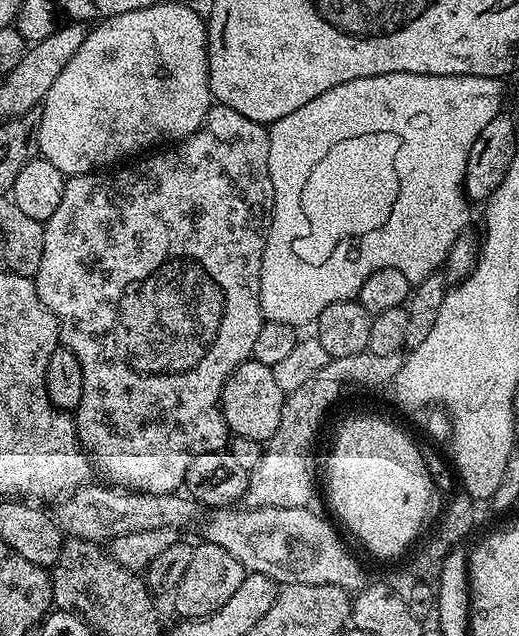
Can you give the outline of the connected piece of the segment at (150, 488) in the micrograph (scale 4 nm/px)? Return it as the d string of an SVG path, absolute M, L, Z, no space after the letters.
M214 103L198 132L185 137L176 146L154 151L149 154L154 156L146 155L141 158L146 160L138 159L137 168L117 166L112 170L98 170L68 177L63 199L55 209L55 214L51 214L51 218L44 221L43 262L39 262L35 277L37 293L43 306L47 306L51 314L55 314L60 343L67 350L71 350L75 358L79 358L79 366L83 370L83 396L79 398L79 406L75 409L77 437L82 448L89 453L96 475L106 476L101 478L110 485L128 486L132 491L151 494L176 493L185 483L187 466L191 466L194 454L220 452L231 439L230 430L225 425L225 416L221 413L221 387L218 384L179 384L179 378L195 372L201 362L205 364L203 370L211 370L211 366L217 366L219 362L219 372L230 375L252 357L255 337L259 335L263 323L261 259L265 249L267 213L273 199L273 187L267 166L268 153L269 130L266 125L257 124L251 118L243 118L239 110L231 110L225 104Z

